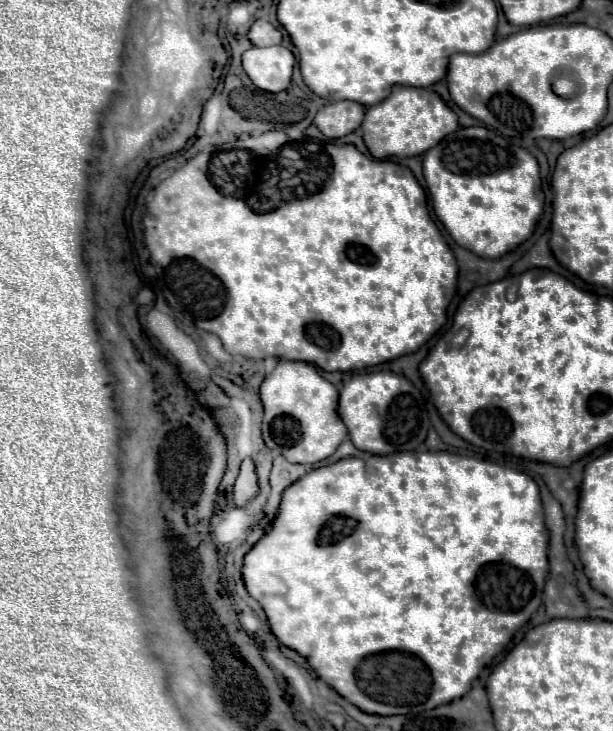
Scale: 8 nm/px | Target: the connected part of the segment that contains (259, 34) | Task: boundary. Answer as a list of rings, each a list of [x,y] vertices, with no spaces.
[[[266,19],[254,21],[254,25],[248,31],[248,39],[256,47],[268,47],[268,45],[280,45],[282,43],[282,33]]]

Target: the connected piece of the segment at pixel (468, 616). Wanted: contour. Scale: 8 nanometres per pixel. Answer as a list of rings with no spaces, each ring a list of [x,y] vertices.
[[[449,451],[368,455],[368,459],[346,457],[338,463],[310,471],[304,475],[304,479],[298,479],[292,487],[288,487],[288,491],[284,491],[280,515],[274,519],[270,531],[244,557],[242,577],[248,593],[262,605],[276,639],[306,657],[310,667],[324,683],[328,683],[346,701],[364,713],[410,715],[432,711],[444,703],[450,703],[452,699],[464,697],[480,671],[498,653],[502,653],[514,639],[514,633],[530,621],[530,617],[542,605],[542,593],[550,569],[548,545],[550,533],[544,523],[544,507],[540,501],[538,485],[532,481],[532,477],[504,464],[483,458],[464,457]]]

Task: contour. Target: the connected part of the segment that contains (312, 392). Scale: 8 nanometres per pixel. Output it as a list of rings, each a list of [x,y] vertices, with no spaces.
[[[278,361],[276,369],[262,381],[260,399],[264,403],[264,441],[274,453],[284,455],[290,463],[314,465],[330,457],[346,439],[344,421],[336,415],[338,389],[320,377],[310,363]]]

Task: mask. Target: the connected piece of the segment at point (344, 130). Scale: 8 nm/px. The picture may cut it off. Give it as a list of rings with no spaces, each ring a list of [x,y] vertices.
[[[336,101],[322,107],[314,123],[328,139],[338,139],[356,131],[364,119],[364,113],[366,113],[366,107],[360,103]]]

